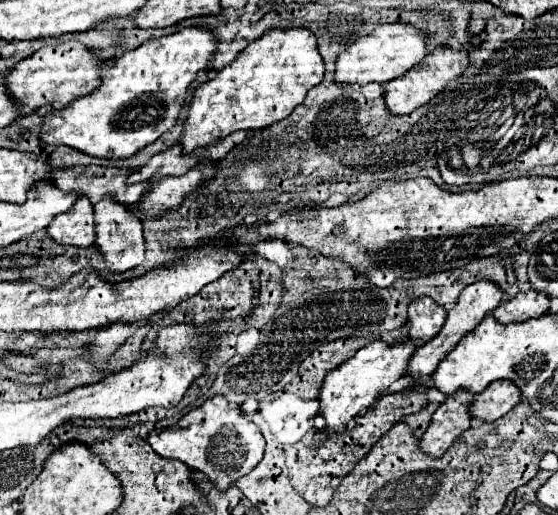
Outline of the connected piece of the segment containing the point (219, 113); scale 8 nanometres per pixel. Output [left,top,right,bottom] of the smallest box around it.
[181,29,325,153]

